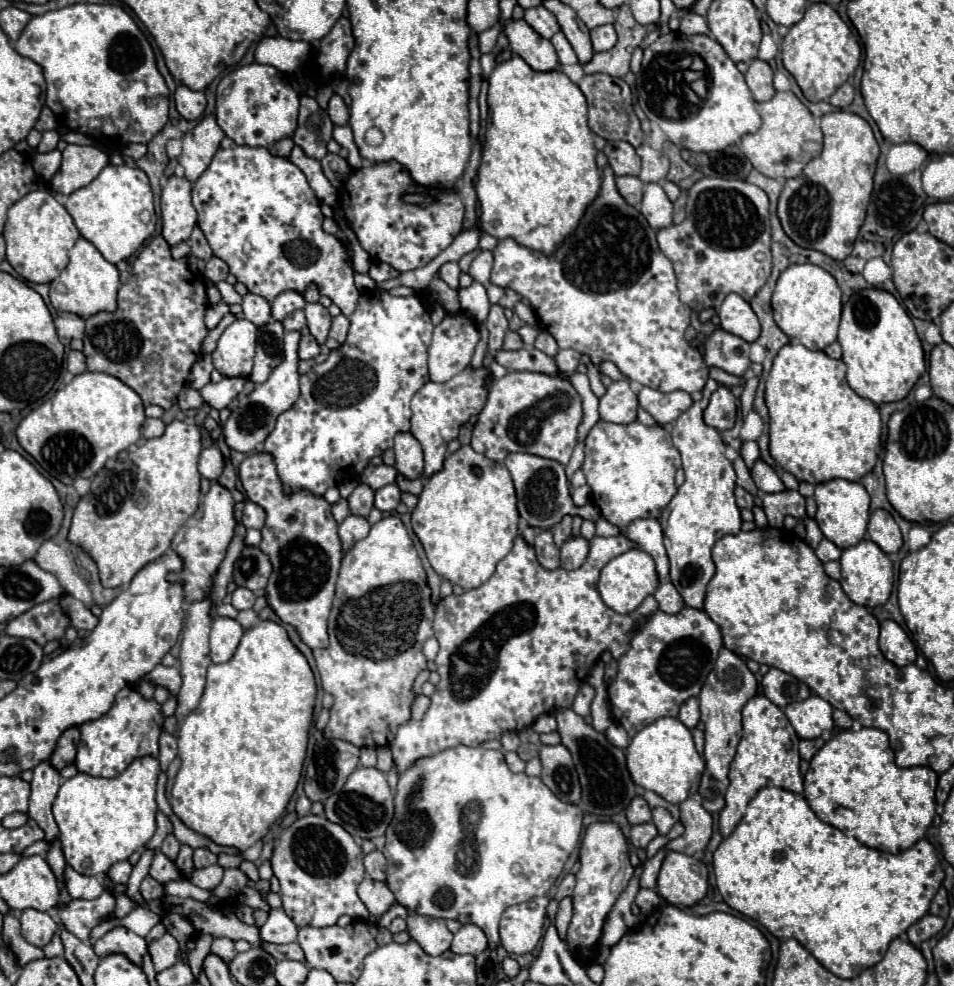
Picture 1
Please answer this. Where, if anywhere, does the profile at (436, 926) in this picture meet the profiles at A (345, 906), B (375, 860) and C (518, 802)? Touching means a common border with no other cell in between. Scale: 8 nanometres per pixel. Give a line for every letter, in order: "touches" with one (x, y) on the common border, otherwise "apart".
A: apart
B: apart
C: touches (426, 915)

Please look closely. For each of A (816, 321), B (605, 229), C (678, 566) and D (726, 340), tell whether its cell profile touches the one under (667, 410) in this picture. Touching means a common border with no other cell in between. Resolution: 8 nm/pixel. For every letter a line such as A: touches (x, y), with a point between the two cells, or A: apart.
A: apart
B: touches (664, 391)
C: touches (682, 413)
D: apart

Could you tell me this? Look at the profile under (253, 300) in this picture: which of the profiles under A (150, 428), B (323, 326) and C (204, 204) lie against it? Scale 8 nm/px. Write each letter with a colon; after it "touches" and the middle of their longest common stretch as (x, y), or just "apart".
A: apart
B: apart
C: touches (260, 295)

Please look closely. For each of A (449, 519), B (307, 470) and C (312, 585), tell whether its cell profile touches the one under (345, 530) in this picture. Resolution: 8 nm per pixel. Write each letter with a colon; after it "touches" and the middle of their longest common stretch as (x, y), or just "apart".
A: apart
B: apart
C: touches (339, 538)

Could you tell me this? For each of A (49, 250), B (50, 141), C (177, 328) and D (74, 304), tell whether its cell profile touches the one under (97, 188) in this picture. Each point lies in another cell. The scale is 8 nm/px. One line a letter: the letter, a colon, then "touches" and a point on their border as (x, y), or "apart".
A: touches (72, 218)
B: apart
C: touches (146, 242)
D: touches (98, 250)

